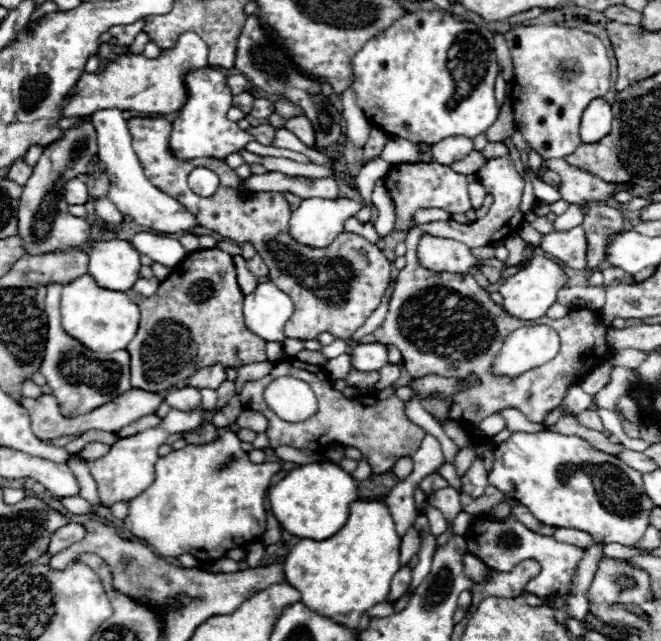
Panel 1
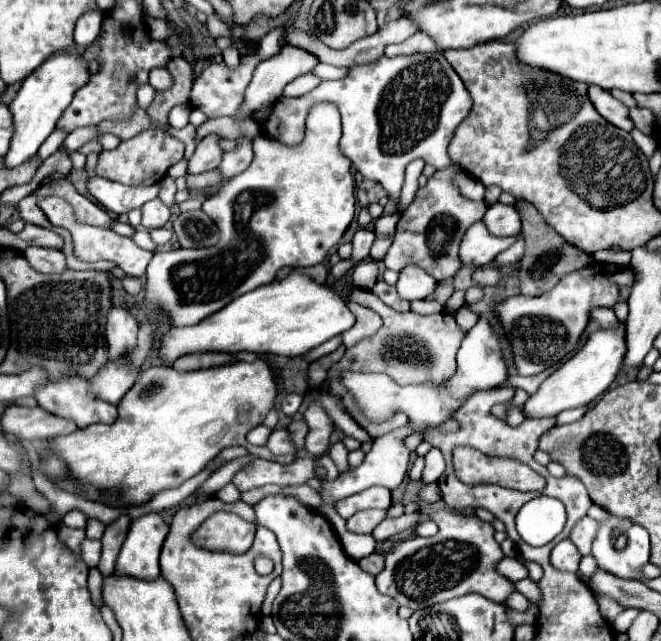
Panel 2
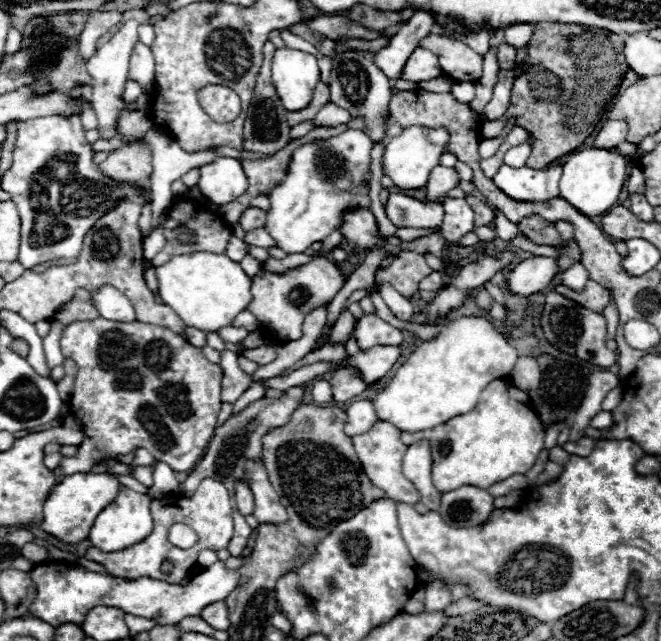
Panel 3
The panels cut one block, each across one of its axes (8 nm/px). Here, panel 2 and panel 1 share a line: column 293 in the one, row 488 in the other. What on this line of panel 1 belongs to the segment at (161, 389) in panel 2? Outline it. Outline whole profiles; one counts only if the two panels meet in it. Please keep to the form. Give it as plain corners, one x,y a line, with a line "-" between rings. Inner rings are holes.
444,463
438,471
440,472
441,476
446,479
450,486
453,488
460,490
462,486
461,478
457,475
455,467
453,464

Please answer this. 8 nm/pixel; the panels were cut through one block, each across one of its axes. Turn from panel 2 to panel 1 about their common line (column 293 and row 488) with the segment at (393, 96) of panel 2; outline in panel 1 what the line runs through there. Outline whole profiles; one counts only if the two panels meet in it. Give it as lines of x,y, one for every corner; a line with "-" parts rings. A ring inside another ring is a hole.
198,406
196,410
170,410
164,418
164,422
160,426
156,426
156,430
144,430
144,434
134,434
132,438
120,438
108,454
104,454
102,458
96,460
86,460
86,466
92,474
92,478
96,480
98,486
98,494
104,506
112,506
114,502
124,502
124,500
132,500
136,498
140,492
144,492
152,482
154,482
154,464
160,458
158,456
158,448
164,444
164,440
174,434
174,432
184,432
184,430
192,430
202,422
204,416
204,408

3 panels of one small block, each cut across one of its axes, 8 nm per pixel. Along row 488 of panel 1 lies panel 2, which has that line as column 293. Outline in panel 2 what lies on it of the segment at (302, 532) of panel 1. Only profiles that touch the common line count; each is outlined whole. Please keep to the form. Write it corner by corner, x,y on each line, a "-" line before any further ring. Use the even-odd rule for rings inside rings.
298,270
286,278
260,286
238,296
220,312
208,316
200,324
172,328
160,338
160,358
172,366
176,358
192,352
254,352
278,356
302,356
304,352
324,344
326,340
346,332
356,322
348,310
348,300
334,284
320,284

